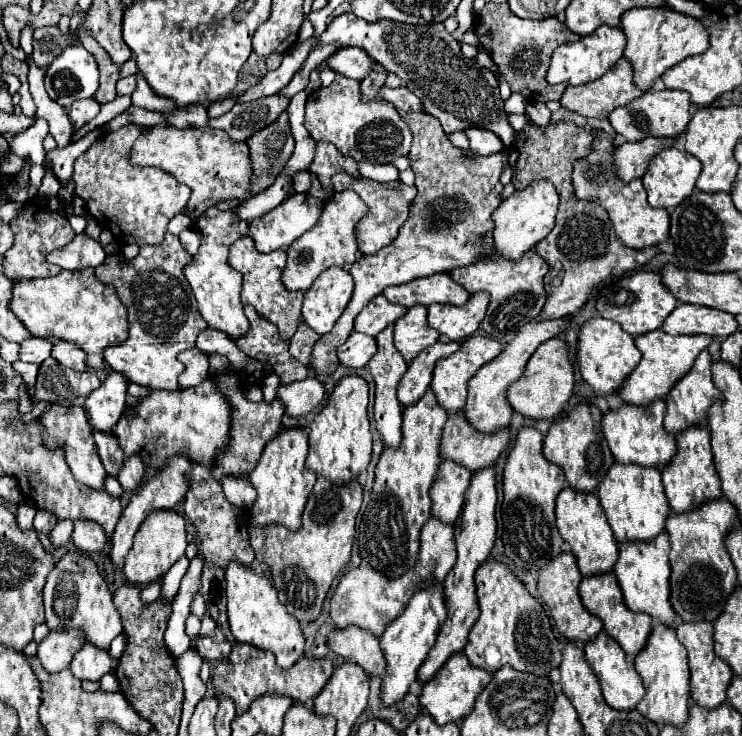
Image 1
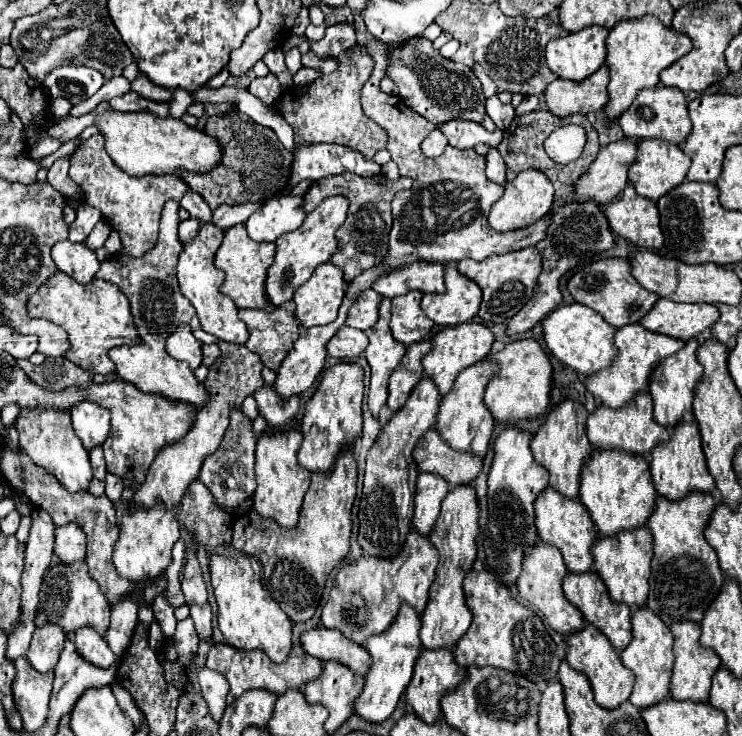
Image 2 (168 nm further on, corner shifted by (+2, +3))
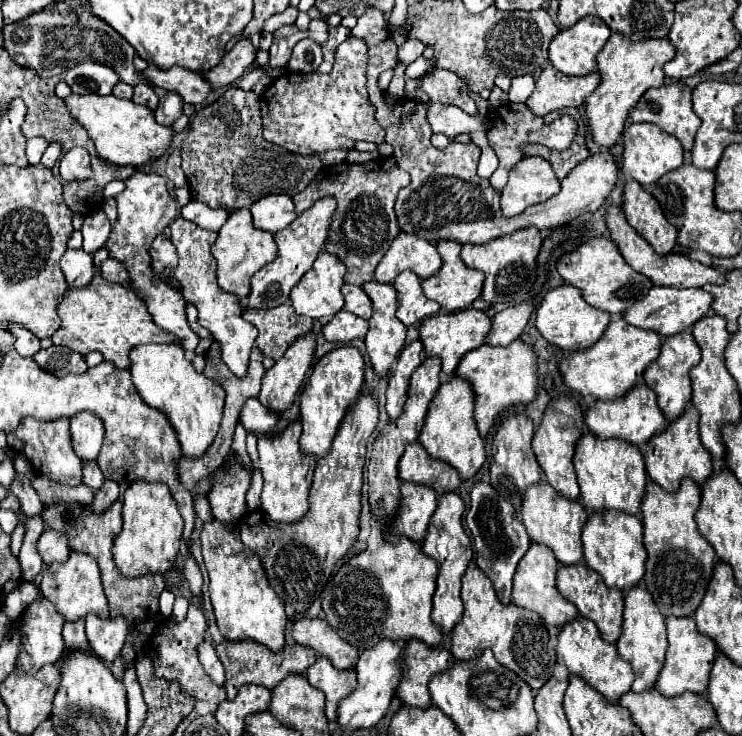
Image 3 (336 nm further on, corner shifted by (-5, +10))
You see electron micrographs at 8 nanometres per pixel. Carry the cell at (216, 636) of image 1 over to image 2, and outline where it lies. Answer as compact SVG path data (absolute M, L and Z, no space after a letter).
M189 604L189 608L191 608L191 618L195 622L199 638L201 640L211 640L211 636L213 636L213 626L211 626L213 614L211 614L211 606L209 604L205 604L205 606Z

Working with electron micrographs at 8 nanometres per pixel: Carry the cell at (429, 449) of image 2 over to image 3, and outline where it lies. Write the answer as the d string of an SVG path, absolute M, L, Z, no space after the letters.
M418 441L408 445L408 449L402 453L398 461L398 477L406 483L428 485L438 495L456 491L460 485L460 479L456 479L456 469L444 465L442 461L430 461L428 453L424 453Z

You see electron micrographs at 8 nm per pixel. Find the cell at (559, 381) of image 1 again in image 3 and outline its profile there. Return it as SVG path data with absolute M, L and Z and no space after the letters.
M516 339L512 345L506 345L506 347L490 349L488 345L482 345L466 353L466 357L458 363L454 375L468 381L474 391L474 399L476 399L474 419L476 419L476 427L482 439L488 435L488 429L494 425L494 419L498 417L498 413L518 403L526 405L534 401L536 397L536 385L538 385L536 355L532 347L522 343L520 339Z

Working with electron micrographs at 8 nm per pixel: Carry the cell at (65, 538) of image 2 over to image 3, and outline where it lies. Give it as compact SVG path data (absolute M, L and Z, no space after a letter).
M52 529L44 531L36 543L36 551L40 553L42 561L48 563L64 563L68 559L68 541L64 541L64 533L56 533Z

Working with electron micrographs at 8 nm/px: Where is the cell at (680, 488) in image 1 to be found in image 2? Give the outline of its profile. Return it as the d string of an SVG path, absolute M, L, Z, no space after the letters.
M695 420L677 424L671 440L653 448L649 468L651 468L655 490L667 500L681 500L689 492L713 492L715 490L715 480L707 470L707 462L705 462L703 448L701 448L701 432Z

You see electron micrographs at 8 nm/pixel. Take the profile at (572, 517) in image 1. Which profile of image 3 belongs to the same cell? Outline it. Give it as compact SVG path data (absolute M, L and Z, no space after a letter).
M540 481L532 487L526 489L522 497L522 507L520 507L522 523L530 535L530 541L542 543L552 549L554 557L562 565L572 565L582 561L580 553L580 533L584 527L584 521L588 519L588 513L578 501L568 501L566 497L560 497L546 481Z

